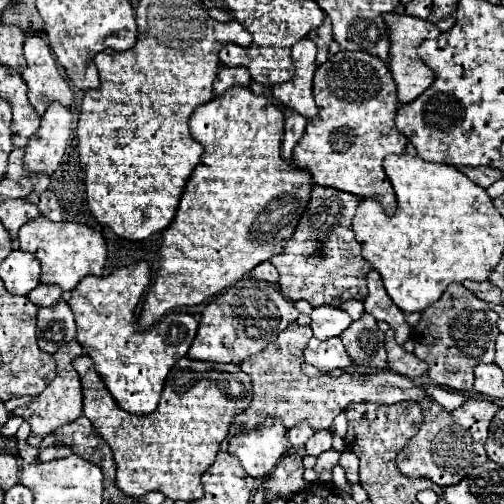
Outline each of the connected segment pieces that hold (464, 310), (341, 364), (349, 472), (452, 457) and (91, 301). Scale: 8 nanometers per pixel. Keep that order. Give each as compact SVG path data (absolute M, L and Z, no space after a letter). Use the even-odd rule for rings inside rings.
M450 284L442 298L422 312L422 318L412 334L416 344L414 354L418 360L428 364L430 380L452 390L472 390L474 366L494 362L494 340L498 336L496 320L498 314L490 310L486 302L474 298L474 294L470 294L470 290L462 284Z
M310 338L304 350L304 358L310 366L318 368L320 372L332 372L332 370L344 370L352 364L350 356L346 354L340 338L330 338L330 340L316 340Z
M346 450L342 456L340 456L340 466L346 470L346 478L350 484L358 482L358 458L354 452Z
M468 398L464 406L454 412L446 412L436 402L420 402L424 412L424 422L420 432L410 440L410 448L402 450L402 470L410 478L430 478L434 484L446 488L462 480L462 472L480 466L488 460L484 450L484 440L488 436L488 426L494 414L500 410L488 400Z
M140 262L118 268L106 278L82 278L68 300L76 320L76 342L84 348L84 354L94 360L94 368L116 404L130 414L148 414L156 410L170 368L186 356L198 330L194 316L182 312L172 312L162 324L140 330L134 322L136 292L144 292L146 284L150 284L150 268L146 262Z

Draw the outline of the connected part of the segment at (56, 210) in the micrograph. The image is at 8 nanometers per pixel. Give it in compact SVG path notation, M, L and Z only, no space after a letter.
M46 190L44 194L32 194L26 200L32 202L32 204L36 204L38 210L40 210L40 214L46 216L48 220L62 222L62 210L60 210L60 204L58 204L58 198L54 196L54 192Z

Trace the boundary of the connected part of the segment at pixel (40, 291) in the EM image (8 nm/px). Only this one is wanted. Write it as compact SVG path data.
M38 284L30 294L30 302L36 306L54 306L58 300L62 300L64 290L54 284Z

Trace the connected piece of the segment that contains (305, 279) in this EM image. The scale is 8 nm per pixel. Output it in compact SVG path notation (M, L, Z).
M314 184L310 202L302 212L302 218L286 242L282 254L274 256L270 262L280 274L278 286L288 300L308 300L314 308L322 304L336 306L344 300L364 300L366 298L366 274L370 264L360 256L360 244L354 240L352 216L360 198L340 190L324 188Z

